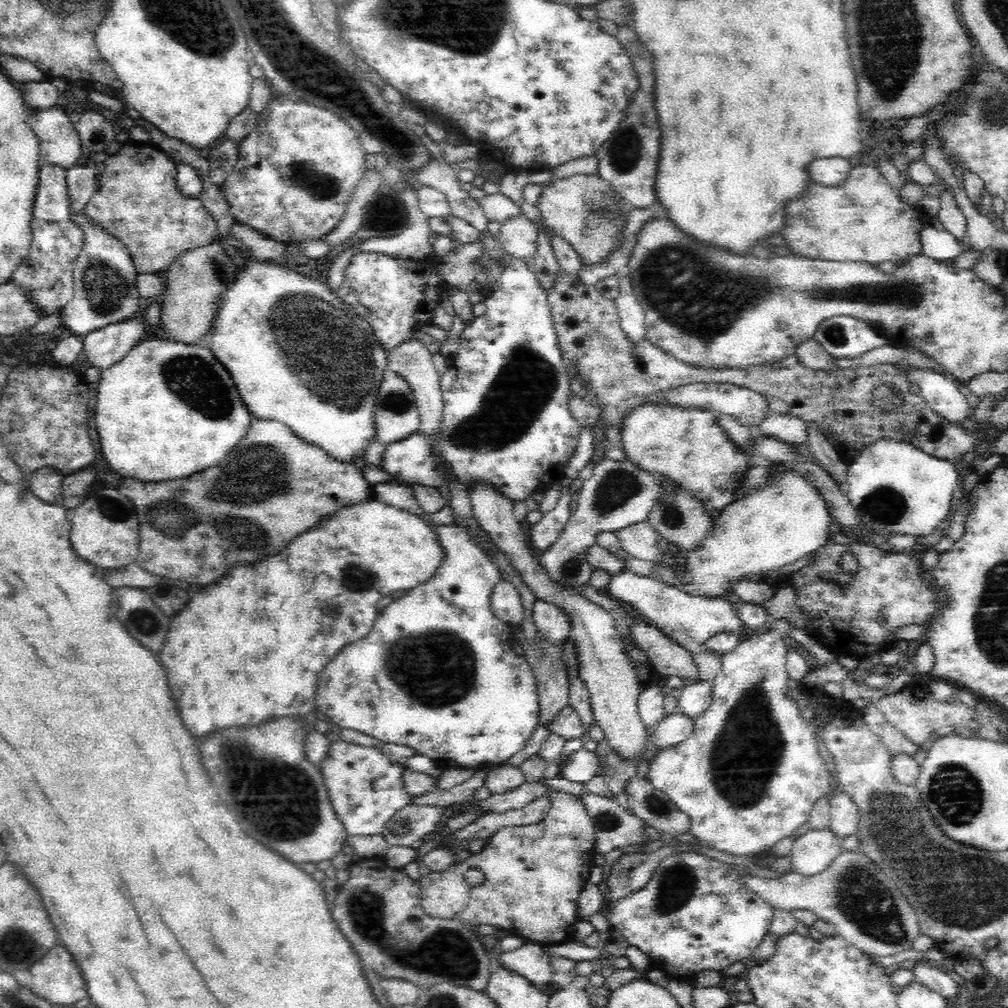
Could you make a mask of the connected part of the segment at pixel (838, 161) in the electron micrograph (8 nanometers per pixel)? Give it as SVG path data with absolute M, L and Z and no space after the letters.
M840 156L818 158L808 166L808 177L818 185L840 186L854 167L849 159Z

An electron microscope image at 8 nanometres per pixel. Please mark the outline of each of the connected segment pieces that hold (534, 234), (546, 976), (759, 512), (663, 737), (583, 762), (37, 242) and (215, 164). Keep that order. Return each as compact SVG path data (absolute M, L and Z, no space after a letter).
M524 214L512 218L501 226L498 239L507 254L530 261L538 250L538 232L540 229Z
M529 942L512 952L500 955L501 965L504 969L524 976L534 986L551 986L555 974L550 967L551 958L542 954L543 944Z
M770 464L770 466L771 470L773 470L772 476L770 476L773 478L771 484L768 487L751 491L750 493L744 495L744 497L736 500L734 503L725 506L722 509L720 516L713 521L712 532L710 532L710 534L695 548L695 550L684 552L685 558L688 559L686 562L686 569L678 570L675 565L670 566L670 564L665 562L661 564L656 563L656 566L654 566L654 578L668 586L671 586L672 588L677 588L690 596L699 596L700 598L710 598L712 600L714 600L714 598L728 598L728 594L732 594L732 584L736 584L736 582L749 581L750 576L754 576L754 574L766 574L767 572L772 572L774 570L778 570L778 568L793 564L807 555L812 555L824 544L824 542L826 542L826 540L829 540L830 537L828 534L830 534L831 530L834 528L834 520L828 510L826 501L820 497L818 490L812 487L810 480L806 480L806 478L804 478L801 474L798 474L798 472L792 469L786 469L782 467L782 465L776 466Z
M674 712L666 717L661 717L660 722L652 728L654 746L658 748L670 748L686 738L690 738L695 728L695 719Z
M582 747L574 751L566 762L560 764L561 770L558 776L570 782L586 783L601 774L602 760L603 758L599 757L596 751Z
M33 218L31 226L32 242L29 254L12 272L12 278L8 281L28 291L28 301L40 307L40 313L44 318L58 309L64 309L65 304L74 298L74 264L84 244L84 231L70 219L48 223L42 219Z
M224 140L209 154L210 161L209 177L220 188L232 174L238 160L239 145L235 140Z

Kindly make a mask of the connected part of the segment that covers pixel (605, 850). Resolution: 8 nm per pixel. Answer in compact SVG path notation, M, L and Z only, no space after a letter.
M584 791L579 799L585 804L596 829L594 852L602 856L610 854L614 848L630 844L642 844L648 840L645 822L630 809L620 805L616 798L600 796Z

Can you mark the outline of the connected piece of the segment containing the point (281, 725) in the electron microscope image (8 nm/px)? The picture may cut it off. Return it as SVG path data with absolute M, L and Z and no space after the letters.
M300 716L274 718L258 728L214 734L200 746L212 784L228 810L236 814L244 832L299 866L332 859L347 840L345 826L333 809L320 767L305 756L308 731L302 729L304 723Z

